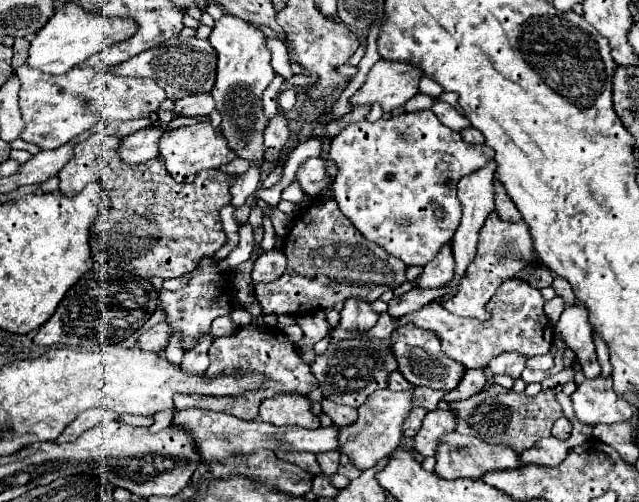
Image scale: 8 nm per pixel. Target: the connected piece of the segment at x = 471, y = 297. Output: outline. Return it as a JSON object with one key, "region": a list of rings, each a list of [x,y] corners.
{"region":[[[492,211],[488,215],[484,227],[480,229],[476,257],[474,257],[472,265],[468,265],[468,273],[464,273],[464,281],[460,281],[460,289],[456,291],[456,295],[452,299],[444,301],[442,307],[460,317],[472,317],[472,319],[486,321],[490,317],[486,311],[486,303],[494,297],[496,289],[502,285],[502,281],[522,279],[520,273],[524,269],[528,269],[526,281],[532,287],[544,289],[544,287],[552,285],[552,273],[548,269],[540,267],[538,261],[534,259],[534,247],[532,247],[532,237],[530,237],[528,225],[524,221],[518,221],[518,223],[502,221],[498,217],[498,213]]]}

